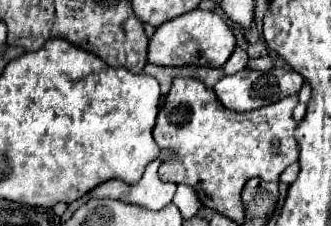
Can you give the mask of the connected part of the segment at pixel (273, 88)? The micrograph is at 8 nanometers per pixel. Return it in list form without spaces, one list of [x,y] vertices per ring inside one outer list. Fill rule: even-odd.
[[[241,69],[235,75],[225,75],[221,81],[215,83],[213,91],[217,95],[217,99],[221,101],[221,105],[225,109],[231,111],[253,111],[259,107],[265,107],[269,103],[279,101],[281,97],[287,97],[291,93],[299,93],[303,85],[303,77],[295,71],[287,71],[287,69],[271,69],[271,71],[255,71],[255,69]]]

